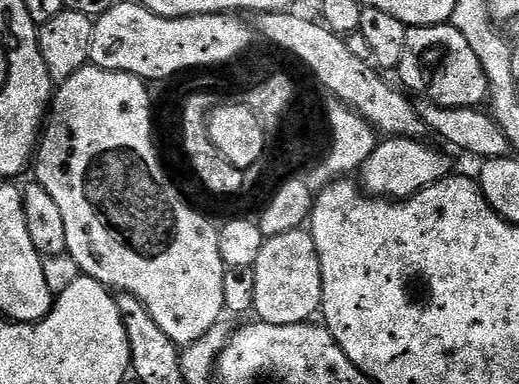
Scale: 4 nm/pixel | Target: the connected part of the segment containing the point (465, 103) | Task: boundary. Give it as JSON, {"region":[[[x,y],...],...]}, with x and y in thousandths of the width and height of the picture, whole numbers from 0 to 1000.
{"region":[[[869,60],[790,73],[769,172],[771,190],[771,219],[790,245],[805,242],[805,255],[846,279],[909,284],[933,276],[942,250],[938,195],[931,185],[931,164],[923,164],[923,143],[915,143],[900,102],[892,102]]]}

